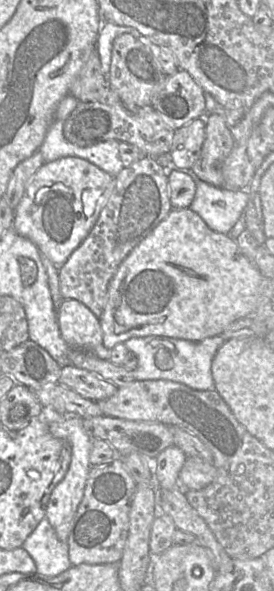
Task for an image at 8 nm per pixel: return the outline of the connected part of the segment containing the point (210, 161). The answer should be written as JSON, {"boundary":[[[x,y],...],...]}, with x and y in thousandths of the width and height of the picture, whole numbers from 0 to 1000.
{"boundary":[[[781,190],[745,201],[748,237],[697,293],[723,305],[814,318],[807,279],[854,250],[858,239],[810,191]]]}

